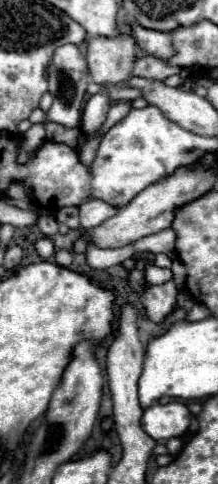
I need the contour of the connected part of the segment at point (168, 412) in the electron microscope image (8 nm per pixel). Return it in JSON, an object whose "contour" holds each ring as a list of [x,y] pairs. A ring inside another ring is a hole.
{"contour":[[[181,401],[171,403],[157,403],[145,409],[141,425],[147,435],[151,435],[155,441],[167,441],[171,437],[183,437],[189,429],[193,415]]]}

